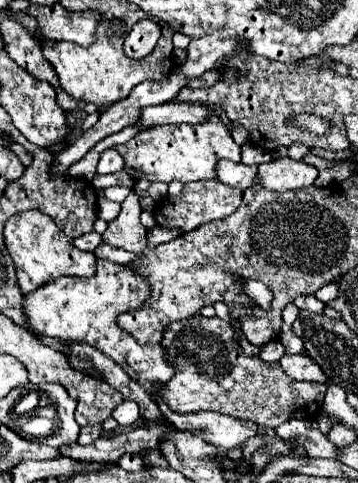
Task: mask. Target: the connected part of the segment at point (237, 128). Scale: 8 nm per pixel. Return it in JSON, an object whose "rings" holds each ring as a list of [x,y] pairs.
{"rings":[[[231,122],[230,125],[232,137],[238,145],[242,146],[249,141],[249,132],[244,127]]]}

